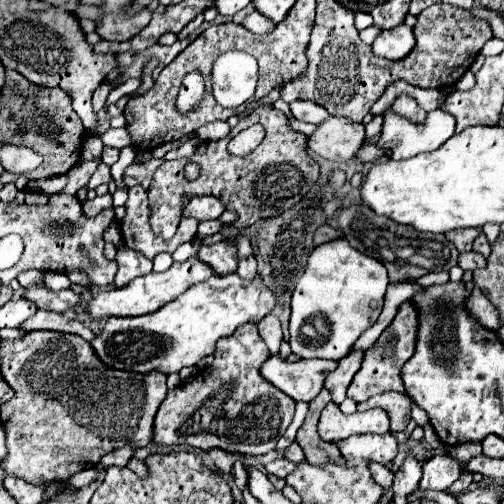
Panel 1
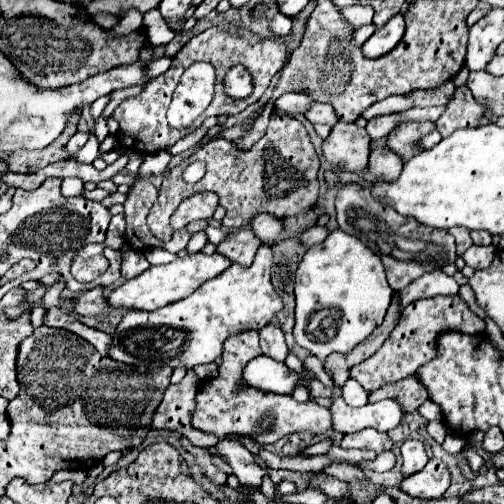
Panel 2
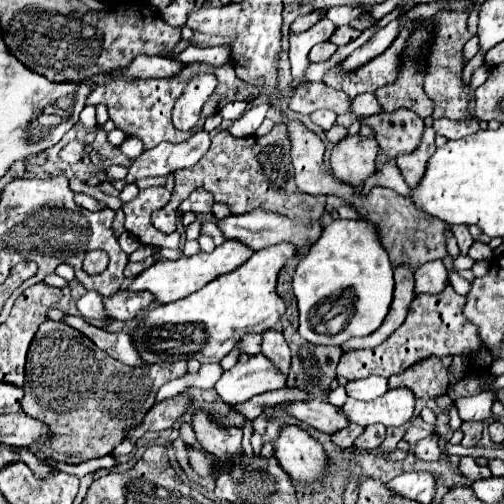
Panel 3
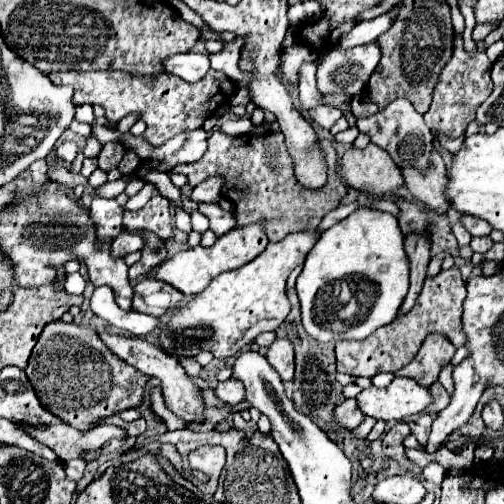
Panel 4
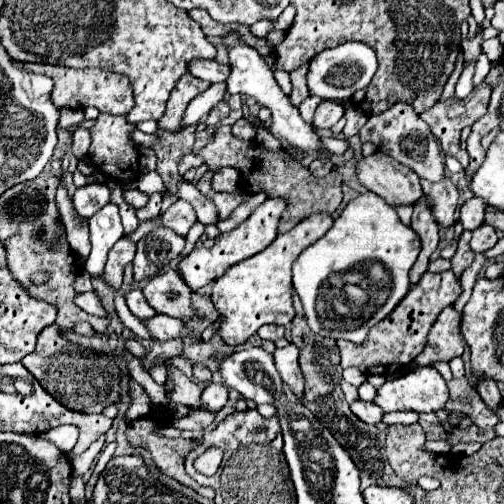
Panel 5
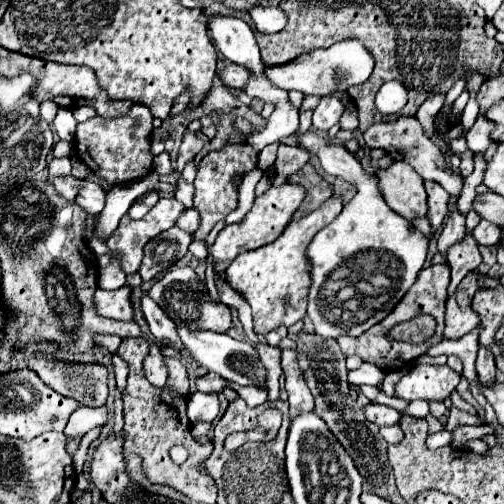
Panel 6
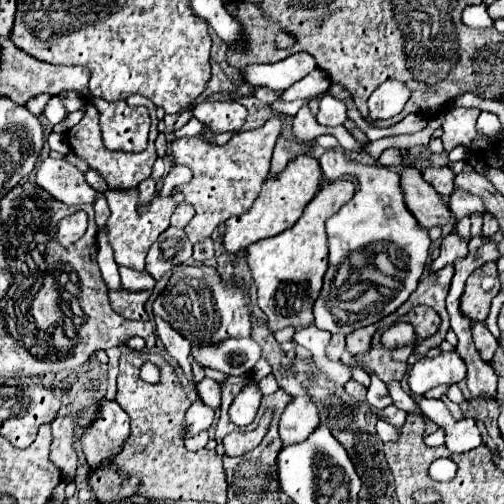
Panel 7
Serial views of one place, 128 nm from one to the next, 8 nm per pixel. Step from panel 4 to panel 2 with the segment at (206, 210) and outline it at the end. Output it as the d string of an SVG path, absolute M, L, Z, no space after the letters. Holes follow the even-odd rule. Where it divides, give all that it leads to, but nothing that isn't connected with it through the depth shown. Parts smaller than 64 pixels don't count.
M260 214L256 216L256 220L252 220L250 230L262 240L262 242L274 242L284 234L284 226L282 220L276 216L268 216L268 214ZM312 226L312 228L308 228L306 232L302 232L302 242L306 244L306 246L314 246L314 244L320 244L320 242L324 242L326 238L328 238L328 228L326 226Z

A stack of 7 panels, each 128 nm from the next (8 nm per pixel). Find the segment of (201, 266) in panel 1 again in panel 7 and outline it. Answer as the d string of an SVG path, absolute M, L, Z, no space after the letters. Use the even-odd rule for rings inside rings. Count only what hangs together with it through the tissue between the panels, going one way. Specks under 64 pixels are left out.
M298 156L296 160L292 160L286 166L284 172L266 180L262 184L262 192L254 200L252 208L242 216L234 216L234 218L226 220L226 232L224 232L224 240L222 240L224 250L228 254L238 254L258 240L276 236L276 234L292 228L296 224L296 220L302 216L304 206L316 196L318 186L320 186L320 174L322 174L322 170L320 170L318 160L314 160L310 156Z

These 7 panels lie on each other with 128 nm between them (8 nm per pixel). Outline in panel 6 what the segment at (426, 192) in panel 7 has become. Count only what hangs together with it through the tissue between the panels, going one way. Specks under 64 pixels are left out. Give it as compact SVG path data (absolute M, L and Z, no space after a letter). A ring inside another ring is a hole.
M392 162L384 170L376 170L378 188L386 200L386 204L398 212L400 216L424 218L426 212L426 192L424 180L420 174L404 162Z

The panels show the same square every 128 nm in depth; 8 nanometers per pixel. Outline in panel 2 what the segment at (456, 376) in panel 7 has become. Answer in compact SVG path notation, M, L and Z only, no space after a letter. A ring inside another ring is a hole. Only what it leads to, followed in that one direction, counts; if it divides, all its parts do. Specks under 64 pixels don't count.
M340 396L332 400L332 430L340 434L352 434L362 428L376 428L378 432L388 432L396 428L404 416L400 404L394 400L380 400L376 404L366 404L360 408L348 406Z

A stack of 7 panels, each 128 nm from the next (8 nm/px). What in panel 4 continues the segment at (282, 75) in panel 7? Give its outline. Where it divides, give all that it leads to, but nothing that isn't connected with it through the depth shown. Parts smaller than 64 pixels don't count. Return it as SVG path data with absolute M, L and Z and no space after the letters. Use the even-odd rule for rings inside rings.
M378 42L356 46L352 50L334 48L320 58L318 66L318 90L328 92L348 92L350 96L360 94L374 68L380 62ZM188 52L188 54L176 54L170 58L164 58L162 68L164 68L164 72L174 74L186 82L198 82L208 72L210 62L208 62L206 54Z

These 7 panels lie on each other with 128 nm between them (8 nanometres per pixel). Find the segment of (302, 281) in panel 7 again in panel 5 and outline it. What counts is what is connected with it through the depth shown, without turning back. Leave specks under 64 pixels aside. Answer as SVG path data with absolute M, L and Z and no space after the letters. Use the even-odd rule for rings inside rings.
M316 214L308 220L302 220L296 228L276 236L276 240L256 256L242 260L240 264L234 264L226 270L224 276L220 276L214 282L210 300L218 312L220 326L218 334L224 344L228 346L240 346L250 340L252 334L258 332L264 324L288 324L292 322L292 316L296 316L292 306L292 264L302 254L304 248L312 246L316 240L320 240L330 228L332 228L332 216Z

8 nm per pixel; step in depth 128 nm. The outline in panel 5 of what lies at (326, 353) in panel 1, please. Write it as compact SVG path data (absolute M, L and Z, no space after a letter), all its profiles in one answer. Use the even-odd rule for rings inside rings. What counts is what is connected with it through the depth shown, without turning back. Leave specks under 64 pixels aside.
M366 192L366 194L360 194L358 198L354 198L346 208L344 212L340 214L338 220L334 220L334 226L312 246L308 246L300 258L296 260L292 272L294 272L294 278L292 278L292 284L294 284L294 290L298 292L300 300L302 300L302 306L304 306L304 318L310 326L312 332L320 334L320 336L328 336L328 338L346 338L350 342L364 342L368 330L378 324L380 320L384 320L398 304L400 300L408 294L410 290L410 282L408 282L408 272L412 268L412 264L416 262L416 256L420 252L420 240L418 236L412 232L412 228L404 226L394 210L394 206L388 206L380 196L372 194L372 192ZM360 266L366 266L372 270L372 274L368 272L360 272ZM342 276L370 276L370 302L364 304L362 308L356 308L354 304L348 306L348 302L344 300L344 280ZM382 278L390 278L390 286L388 286L388 296L382 298L382 290L386 290L386 280Z

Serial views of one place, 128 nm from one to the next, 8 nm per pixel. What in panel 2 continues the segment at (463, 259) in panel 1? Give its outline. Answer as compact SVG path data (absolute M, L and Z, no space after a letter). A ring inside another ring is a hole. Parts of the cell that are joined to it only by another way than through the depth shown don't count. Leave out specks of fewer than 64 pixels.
M470 246L462 258L468 266L472 266L474 270L480 270L480 268L488 268L492 258L494 258L494 246Z

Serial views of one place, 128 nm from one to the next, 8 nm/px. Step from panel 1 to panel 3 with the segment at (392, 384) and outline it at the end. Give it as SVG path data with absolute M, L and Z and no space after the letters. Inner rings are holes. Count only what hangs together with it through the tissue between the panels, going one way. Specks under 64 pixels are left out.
M452 286L444 288L444 292L436 296L416 296L410 304L404 324L392 336L388 336L384 344L374 350L356 350L342 354L338 364L338 376L344 376L346 380L358 380L366 376L390 378L392 374L400 374L430 356L468 356L476 352L482 342L476 326L462 314L464 304L466 296L458 296Z

